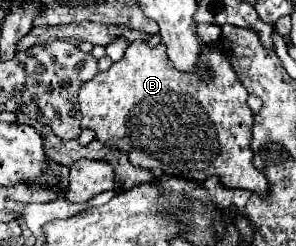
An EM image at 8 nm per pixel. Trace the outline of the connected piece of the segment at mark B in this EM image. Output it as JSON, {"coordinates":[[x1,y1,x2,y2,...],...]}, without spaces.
{"coordinates":[[135,40,127,46,125,50,125,56,119,60,119,62,113,62,111,68,107,72,99,72,95,78,91,78,89,82,85,82,81,88,79,88,79,110,83,114,83,120,81,120,81,126,83,128,91,128,95,132,95,138,101,142,101,144,111,144,115,146,117,150,125,152,129,156,129,162,133,166,141,166,141,168,147,168,147,170,155,170,155,168,161,168,165,174,169,176,177,176,177,178,185,178,185,180,193,180,197,184,203,184,209,176,217,176,219,182,225,186,225,188,241,188,241,190,249,190,257,196,269,196,269,182,265,178,265,174,261,170,257,170,253,166,253,152,251,152,251,128,253,128,253,110,249,110,249,104,247,104,247,90,245,86,239,82,237,74,233,72,229,60,217,52,217,50,207,50,201,54,201,66,209,70,209,78,203,80,199,76,189,76,187,72,179,72,177,68,173,68,171,60,167,58,167,52,165,52,165,46,163,44,157,44,155,48,149,48,145,42,141,40]]}

